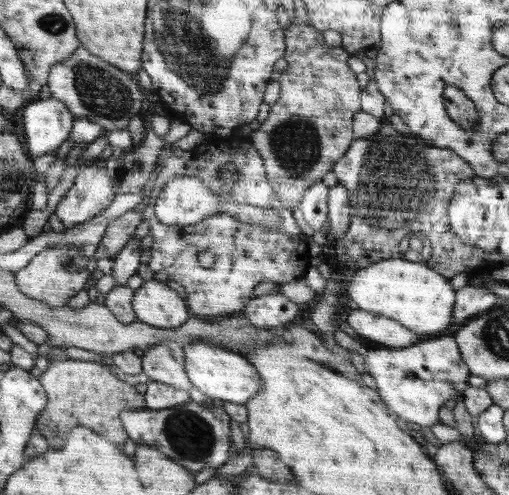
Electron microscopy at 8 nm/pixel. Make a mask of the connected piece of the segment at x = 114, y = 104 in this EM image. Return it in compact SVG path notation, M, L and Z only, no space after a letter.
M76 50L76 58L56 62L47 79L51 97L61 100L77 118L97 122L104 130L126 129L130 118L142 115L150 99L157 100L154 93L141 89L137 77L122 72L120 68L92 56L88 50Z

